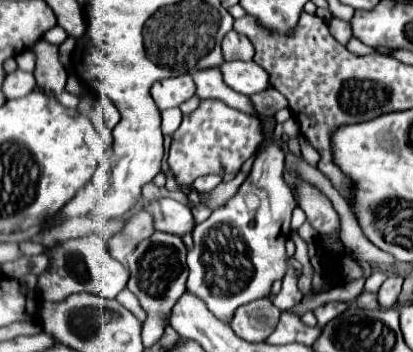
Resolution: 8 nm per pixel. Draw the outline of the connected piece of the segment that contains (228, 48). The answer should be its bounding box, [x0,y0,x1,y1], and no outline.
[222,31,254,61]

